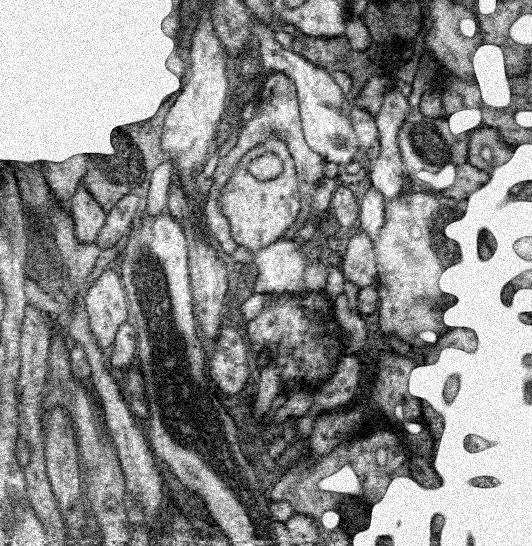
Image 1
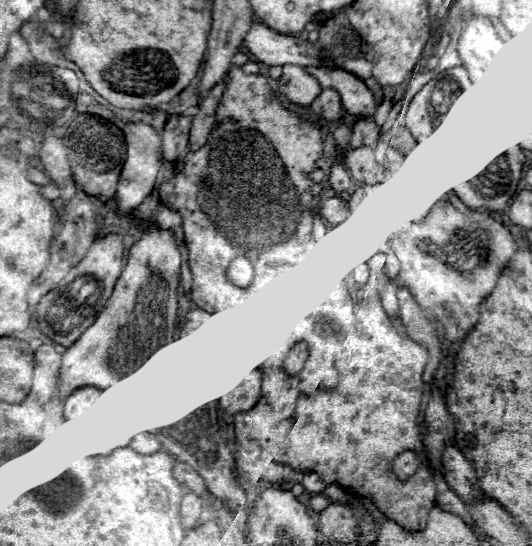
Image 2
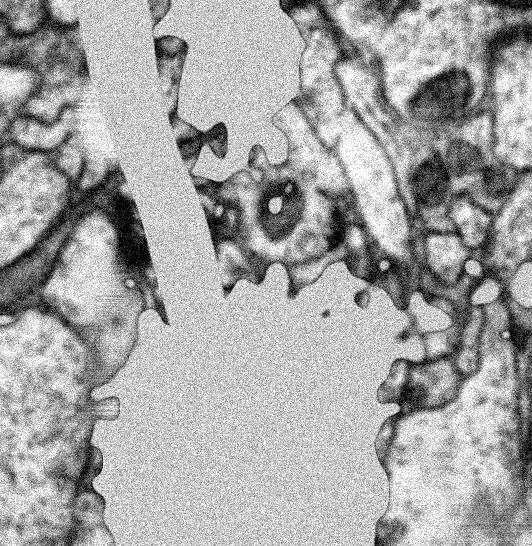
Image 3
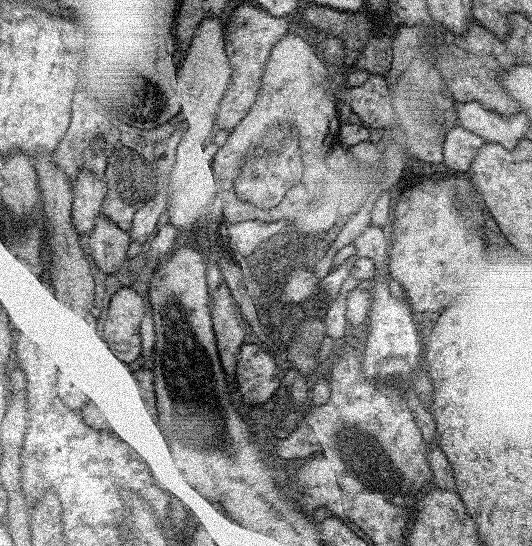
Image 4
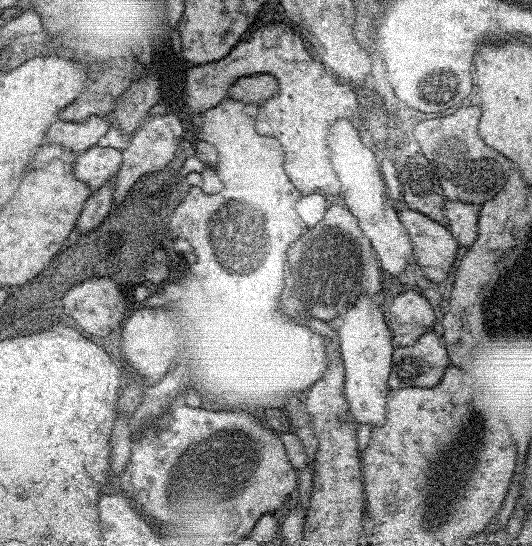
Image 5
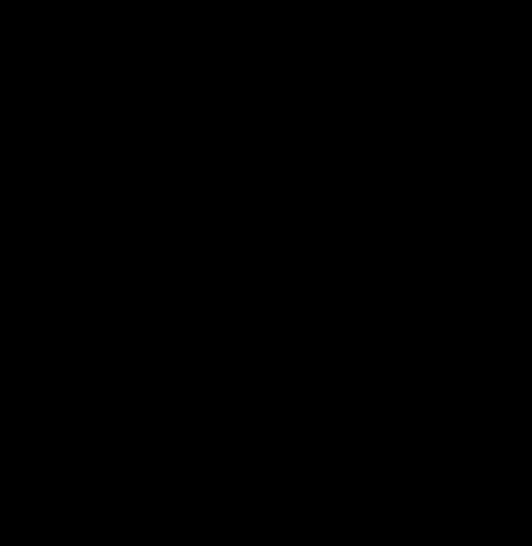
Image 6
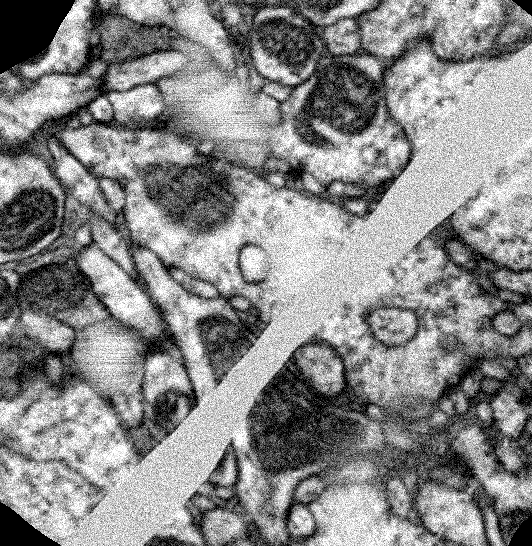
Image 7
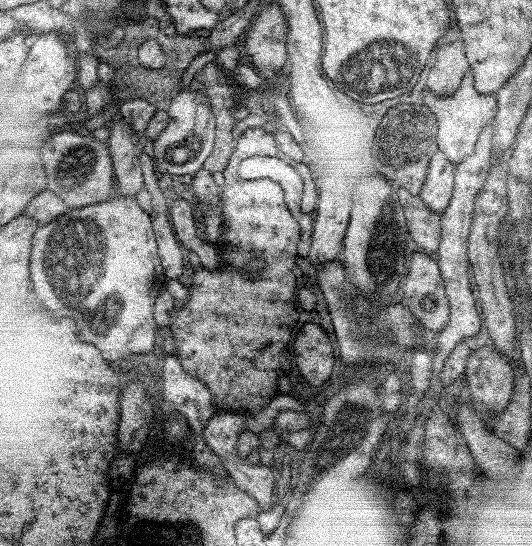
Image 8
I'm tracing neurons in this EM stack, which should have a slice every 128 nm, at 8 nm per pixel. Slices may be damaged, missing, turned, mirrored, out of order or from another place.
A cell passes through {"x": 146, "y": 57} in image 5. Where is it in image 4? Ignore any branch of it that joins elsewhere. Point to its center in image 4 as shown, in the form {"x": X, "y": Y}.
{"x": 407, "y": 41}

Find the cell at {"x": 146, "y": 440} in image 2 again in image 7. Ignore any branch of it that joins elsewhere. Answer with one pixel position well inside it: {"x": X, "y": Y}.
{"x": 308, "y": 491}

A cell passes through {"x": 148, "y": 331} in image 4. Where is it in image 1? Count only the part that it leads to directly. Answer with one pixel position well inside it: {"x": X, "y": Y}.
{"x": 124, "y": 345}

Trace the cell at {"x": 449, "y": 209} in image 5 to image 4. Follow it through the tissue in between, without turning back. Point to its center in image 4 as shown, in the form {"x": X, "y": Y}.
{"x": 90, "y": 195}

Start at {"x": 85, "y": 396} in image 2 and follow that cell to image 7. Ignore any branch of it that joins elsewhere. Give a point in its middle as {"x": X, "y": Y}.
{"x": 302, "y": 525}

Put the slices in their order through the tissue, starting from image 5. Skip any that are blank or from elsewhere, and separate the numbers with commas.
5, 3, 4, 1, 8, 7, 2

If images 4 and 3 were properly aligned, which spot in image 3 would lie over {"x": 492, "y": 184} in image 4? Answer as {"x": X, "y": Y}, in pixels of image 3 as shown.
{"x": 36, "y": 201}

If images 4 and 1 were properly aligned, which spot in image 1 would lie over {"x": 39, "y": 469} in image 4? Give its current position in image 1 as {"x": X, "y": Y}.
{"x": 56, "y": 428}

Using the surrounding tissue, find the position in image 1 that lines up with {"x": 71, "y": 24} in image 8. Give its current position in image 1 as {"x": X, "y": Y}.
{"x": 437, "y": 8}

